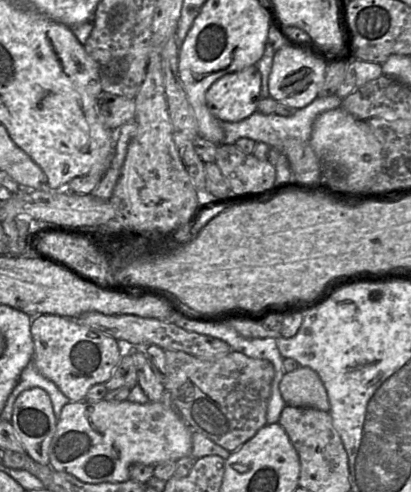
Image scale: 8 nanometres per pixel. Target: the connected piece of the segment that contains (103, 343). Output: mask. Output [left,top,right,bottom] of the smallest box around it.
[31,314,123,401]

